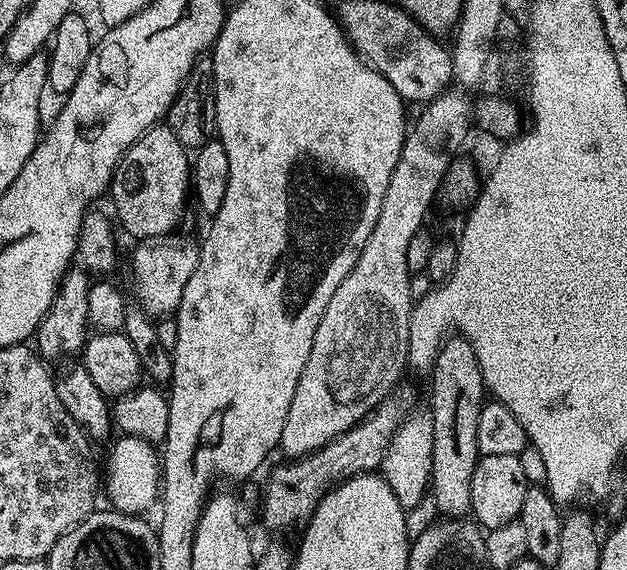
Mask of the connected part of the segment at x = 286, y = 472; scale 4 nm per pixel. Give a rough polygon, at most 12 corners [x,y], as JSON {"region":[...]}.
{"region":[[405,387],[319,451],[270,470],[261,524],[287,531],[380,469],[414,411]]}

